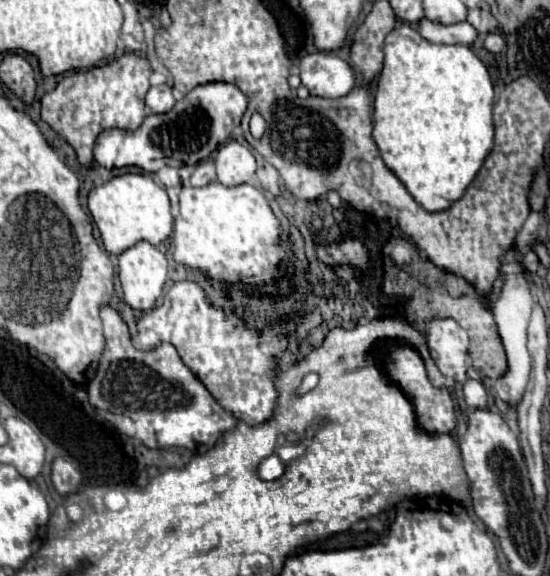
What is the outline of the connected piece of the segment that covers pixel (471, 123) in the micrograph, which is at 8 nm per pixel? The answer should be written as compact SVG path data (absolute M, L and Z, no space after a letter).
M399 24L387 34L383 54L385 62L375 92L373 140L389 170L405 184L415 202L427 212L443 212L465 194L495 146L489 72L469 46L429 44L409 24Z

